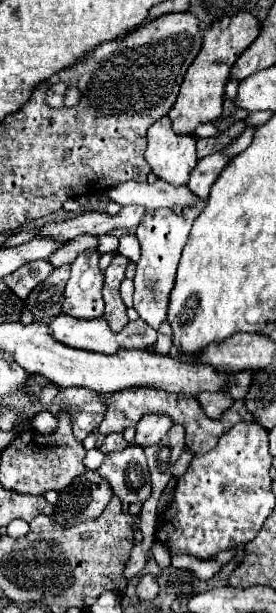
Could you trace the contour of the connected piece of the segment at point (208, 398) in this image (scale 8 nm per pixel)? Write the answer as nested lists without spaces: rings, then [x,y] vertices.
[[[201,393],[199,395],[199,405],[207,409],[207,417],[221,419],[221,415],[233,405],[235,401],[225,395],[225,393]]]

